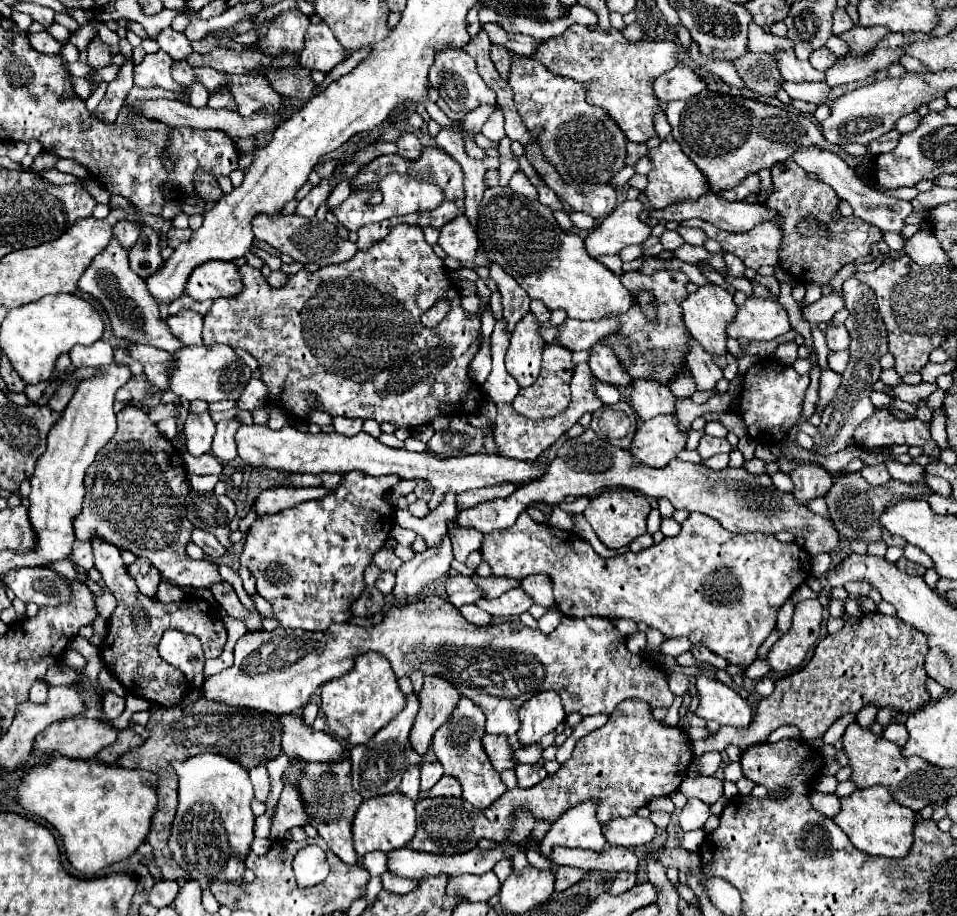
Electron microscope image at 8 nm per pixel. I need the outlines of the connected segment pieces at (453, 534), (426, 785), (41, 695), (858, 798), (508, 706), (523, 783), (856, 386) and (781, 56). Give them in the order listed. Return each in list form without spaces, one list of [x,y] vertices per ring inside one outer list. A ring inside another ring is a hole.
[[[456,519],[448,521],[448,535],[452,541],[454,559],[460,563],[464,563],[472,551],[478,551],[482,547],[482,539],[484,539],[484,535],[478,529],[462,527],[456,523]]]
[[[432,761],[432,763],[422,763],[422,791],[428,791],[430,787],[434,787],[438,783],[438,779],[444,775],[442,763],[440,761]]]
[[[36,683],[36,685],[30,689],[30,701],[32,701],[32,703],[46,703],[46,699],[48,699],[48,685]]]
[[[884,785],[858,789],[852,795],[842,797],[840,801],[842,801],[842,809],[834,817],[834,823],[848,835],[848,839],[856,849],[868,855],[892,857],[892,859],[902,859],[908,855],[914,841],[912,831],[916,825],[916,813],[912,809],[898,805],[890,797],[888,789],[884,789]]]
[[[428,595],[428,597],[420,597],[420,599],[410,599],[410,601],[404,601],[404,603],[400,603],[400,605],[394,603],[394,605],[386,611],[382,623],[378,623],[376,627],[358,627],[358,625],[352,625],[352,623],[332,623],[332,625],[328,627],[328,631],[320,631],[320,633],[310,633],[310,631],[302,631],[302,629],[294,629],[294,631],[292,631],[292,629],[280,629],[280,627],[274,629],[274,631],[246,633],[244,637],[238,639],[238,643],[236,643],[236,647],[234,647],[234,655],[236,655],[234,665],[228,667],[228,669],[224,669],[224,671],[218,673],[218,675],[208,677],[208,679],[204,681],[204,685],[202,685],[202,695],[204,695],[206,701],[222,703],[222,705],[228,705],[228,707],[240,707],[240,709],[254,709],[254,711],[274,713],[274,715],[286,715],[286,713],[298,711],[302,705],[306,705],[306,703],[308,703],[308,697],[310,697],[320,685],[324,685],[326,681],[338,679],[338,677],[342,677],[344,673],[348,673],[348,671],[354,667],[356,657],[358,657],[358,655],[364,655],[364,653],[368,653],[368,651],[382,653],[382,655],[390,661],[390,665],[392,665],[392,669],[394,669],[394,673],[396,673],[398,679],[400,679],[400,677],[408,677],[408,675],[412,675],[412,673],[418,671],[418,669],[420,669],[422,673],[448,673],[448,681],[450,681],[454,687],[460,687],[460,693],[462,693],[464,697],[476,701],[476,705],[480,705],[480,709],[484,709],[484,715],[486,715],[486,733],[516,735],[516,731],[518,731],[518,709],[520,709],[520,705],[522,705],[524,701],[528,701],[528,697],[532,697],[532,695],[536,695],[536,693],[540,693],[540,691],[556,691],[556,693],[560,695],[560,699],[562,699],[562,705],[564,705],[566,715],[570,715],[570,713],[580,713],[580,715],[608,713],[608,715],[610,715],[620,701],[624,701],[624,699],[634,699],[634,697],[644,699],[650,707],[670,707],[672,701],[674,701],[674,695],[672,695],[672,691],[668,689],[668,679],[666,679],[664,669],[662,669],[660,665],[654,665],[654,661],[648,659],[646,655],[632,655],[632,653],[626,649],[626,637],[612,625],[612,621],[608,621],[608,619],[604,619],[604,617],[584,617],[584,619],[576,619],[576,617],[566,617],[566,615],[564,615],[562,621],[560,621],[560,625],[558,625],[550,635],[544,635],[540,629],[530,629],[530,627],[526,627],[526,625],[524,625],[522,621],[518,621],[518,619],[506,621],[506,623],[500,623],[500,625],[490,625],[488,629],[478,629],[476,625],[470,625],[468,621],[464,621],[464,617],[460,615],[460,611],[458,611],[452,603],[448,603],[446,599],[442,599],[442,597],[438,597],[438,595]],[[482,687],[492,687],[492,689],[494,689],[494,695],[490,695],[490,693],[484,691]]]
[[[534,763],[534,765],[518,765],[516,767],[516,777],[518,777],[518,785],[522,789],[528,789],[536,783],[540,783],[544,777],[546,777],[546,769],[540,765],[540,763]]]
[[[850,277],[844,281],[842,291],[844,291],[846,309],[850,311],[850,317],[844,323],[852,337],[850,361],[848,361],[846,371],[842,373],[842,385],[838,387],[836,397],[824,409],[822,421],[818,425],[818,433],[814,435],[812,451],[822,457],[828,457],[828,455],[838,453],[838,451],[846,449],[848,445],[852,445],[854,429],[860,425],[860,421],[864,421],[866,417],[872,417],[874,405],[870,403],[870,393],[872,393],[872,385],[878,381],[880,371],[882,371],[878,359],[880,359],[880,355],[888,353],[888,339],[884,333],[884,323],[880,321],[878,303],[876,303],[872,289],[868,289],[868,285],[864,285],[856,277]]]
[[[778,49],[772,53],[778,61],[778,69],[782,73],[782,77],[786,81],[822,81],[824,75],[820,71],[816,71],[810,61],[800,61],[796,59],[796,55],[792,53],[792,49]]]

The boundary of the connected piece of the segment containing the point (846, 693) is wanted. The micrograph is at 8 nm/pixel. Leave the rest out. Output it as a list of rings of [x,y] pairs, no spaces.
[[[866,613],[856,621],[846,619],[846,625],[836,635],[828,635],[818,643],[810,663],[804,669],[776,681],[774,693],[758,703],[754,719],[748,727],[744,729],[720,727],[720,731],[710,735],[708,739],[692,741],[692,749],[696,755],[702,755],[706,751],[724,751],[728,745],[736,745],[738,749],[744,751],[756,743],[764,743],[768,735],[780,725],[796,725],[802,737],[808,741],[820,739],[838,717],[850,711],[858,713],[868,703],[876,703],[878,707],[896,707],[898,711],[916,711],[930,701],[930,695],[926,691],[928,675],[924,669],[924,657],[927,653],[927,637],[898,617],[888,617],[882,613]]]

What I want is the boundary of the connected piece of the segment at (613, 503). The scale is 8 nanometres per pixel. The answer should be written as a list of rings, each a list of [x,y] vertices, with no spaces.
[[[608,489],[594,497],[590,497],[588,507],[584,509],[584,517],[598,535],[598,539],[608,549],[620,549],[630,545],[638,535],[646,533],[646,517],[650,513],[650,503],[642,493],[630,489]]]

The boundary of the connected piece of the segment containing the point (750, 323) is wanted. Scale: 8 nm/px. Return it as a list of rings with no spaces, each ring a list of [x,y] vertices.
[[[750,297],[740,309],[732,325],[728,327],[728,337],[748,339],[748,341],[770,341],[778,335],[788,333],[790,319],[786,309],[772,299]]]

